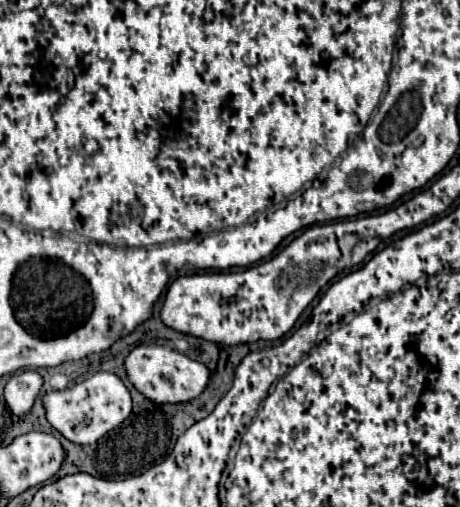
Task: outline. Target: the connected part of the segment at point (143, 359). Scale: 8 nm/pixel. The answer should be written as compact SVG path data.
M155 343L138 344L127 355L125 369L135 389L141 391L153 403L187 403L199 397L211 381L211 371L207 365L193 361L179 351Z

